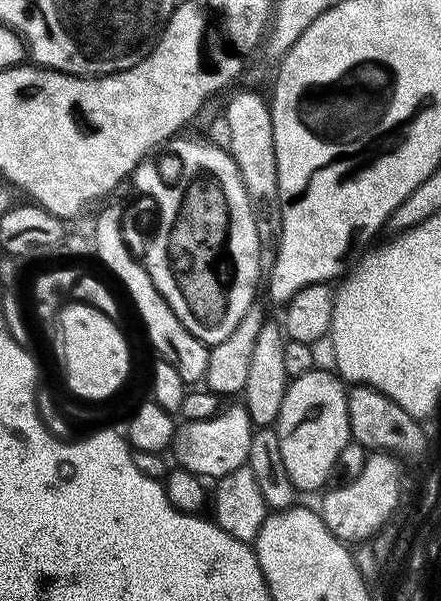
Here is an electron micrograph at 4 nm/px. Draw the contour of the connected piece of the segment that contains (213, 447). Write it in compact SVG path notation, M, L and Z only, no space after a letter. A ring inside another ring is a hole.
M242 404L230 406L227 410L226 407L219 409L217 414L204 420L183 421L174 432L173 461L181 469L192 472L203 480L217 480L228 476L230 472L249 463L255 429L250 423L245 405Z

